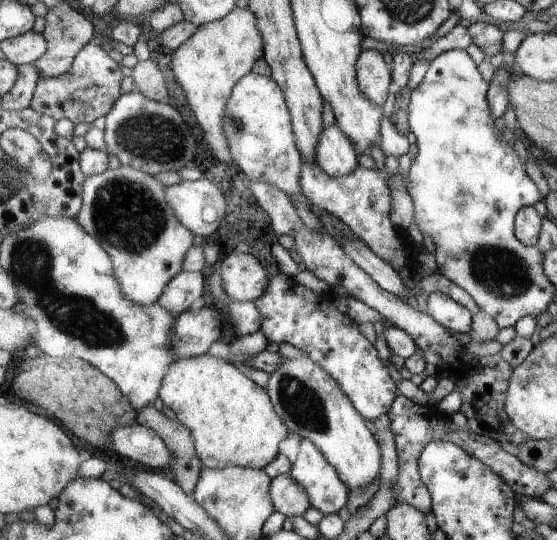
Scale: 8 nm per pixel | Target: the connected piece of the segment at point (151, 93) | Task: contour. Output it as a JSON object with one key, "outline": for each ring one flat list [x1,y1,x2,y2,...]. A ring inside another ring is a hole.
{"outline":[[149,59,137,62,132,69,132,77,135,82,135,91,141,92,145,97,167,104,169,101,167,85,163,73,161,73,161,66,158,66,156,61]]}

